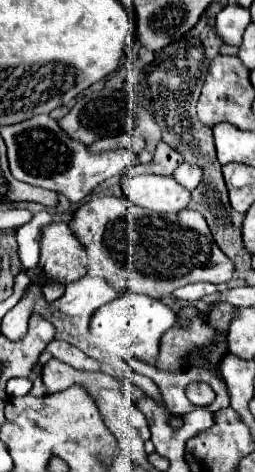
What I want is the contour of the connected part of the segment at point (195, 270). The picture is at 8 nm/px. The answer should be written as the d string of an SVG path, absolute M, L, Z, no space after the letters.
M98 197L78 207L74 219L70 221L70 229L90 255L90 275L106 279L120 293L136 291L136 293L150 295L154 299L170 297L174 289L184 287L188 283L208 281L218 285L218 283L228 283L232 279L234 265L218 249L204 217L198 211L184 209L178 213L162 215L142 207L136 207L136 213L132 213L130 209L132 209L132 203L126 197Z

